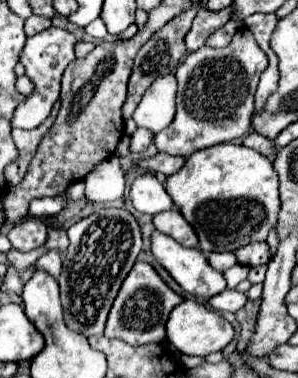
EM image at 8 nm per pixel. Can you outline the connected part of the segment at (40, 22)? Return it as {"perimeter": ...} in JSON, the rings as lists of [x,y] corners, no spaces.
{"perimeter":[[[30,16],[30,18],[26,20],[26,24],[24,24],[24,32],[26,32],[26,36],[34,36],[34,34],[38,34],[38,32],[50,28],[50,26],[52,26],[52,22],[50,22],[48,18]]]}

